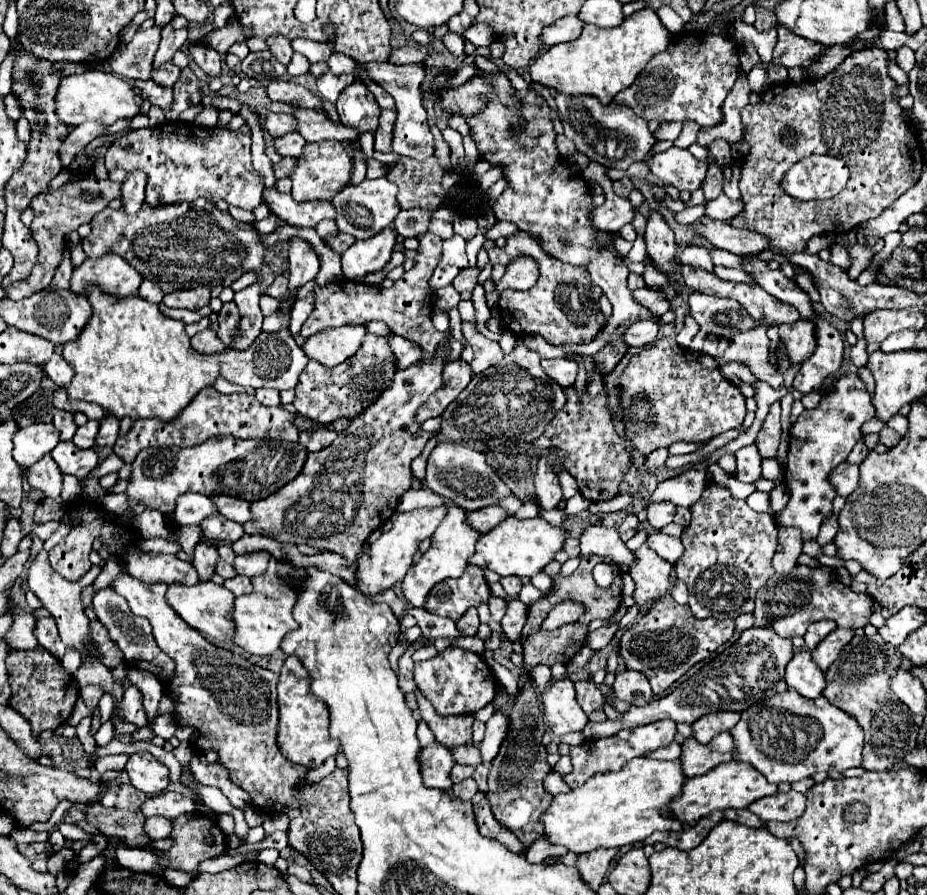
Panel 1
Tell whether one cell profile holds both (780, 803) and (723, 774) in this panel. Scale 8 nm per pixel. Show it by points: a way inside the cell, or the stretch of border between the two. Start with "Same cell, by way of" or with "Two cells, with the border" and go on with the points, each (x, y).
Two cells, with the border (748, 808), (754, 801), (757, 801), (762, 797), (775, 795), (778, 792)

